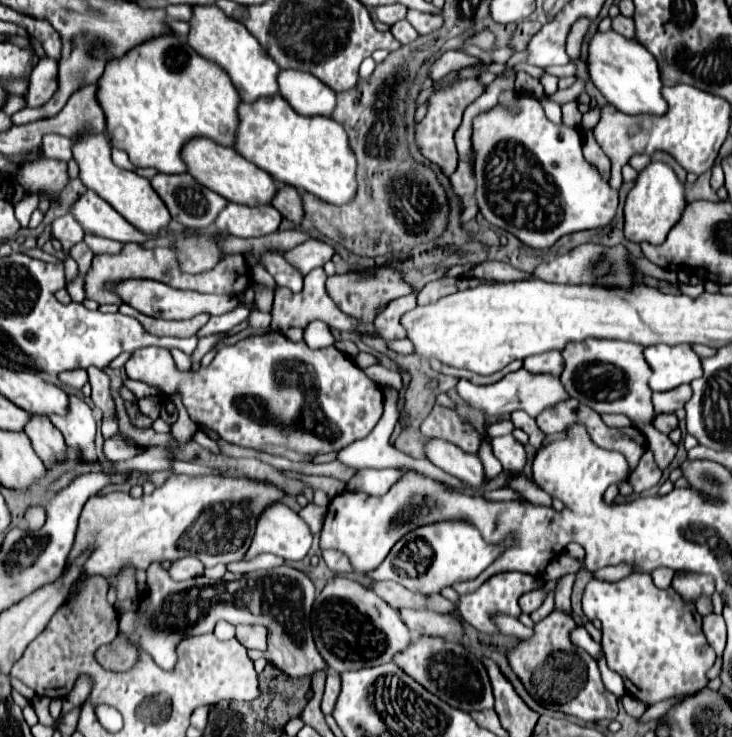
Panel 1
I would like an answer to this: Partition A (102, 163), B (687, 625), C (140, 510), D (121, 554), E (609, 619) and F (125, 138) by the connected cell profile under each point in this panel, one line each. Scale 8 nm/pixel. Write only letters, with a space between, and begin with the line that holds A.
A
B E
C D
F

